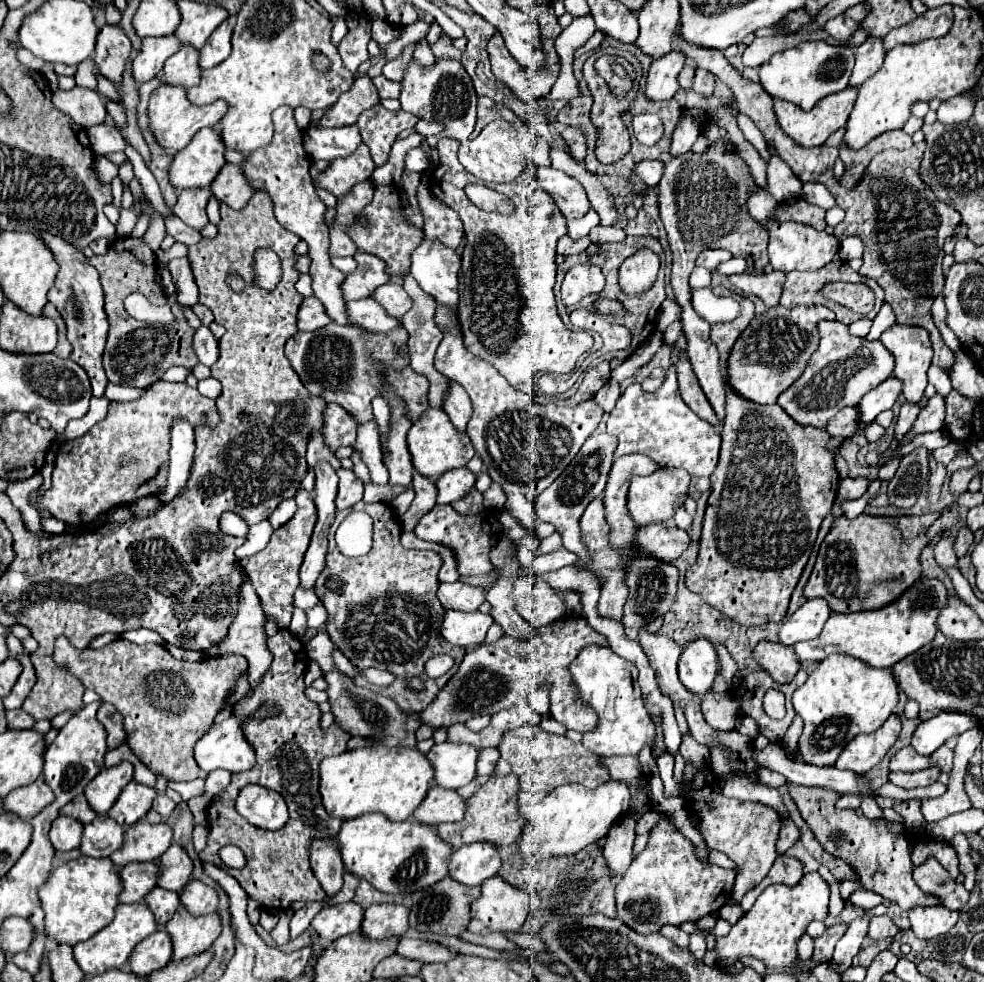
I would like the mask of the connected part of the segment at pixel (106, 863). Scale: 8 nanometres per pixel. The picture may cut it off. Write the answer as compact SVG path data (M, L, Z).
M81 855L79 859L53 869L37 893L45 913L45 935L57 943L67 943L73 947L79 941L93 937L113 921L115 907L119 903L117 897L121 893L121 879L119 871L109 859L93 859Z

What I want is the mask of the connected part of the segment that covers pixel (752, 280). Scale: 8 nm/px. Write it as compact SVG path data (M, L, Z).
M773 271L769 275L729 275L729 281L735 289L743 293L757 295L767 307L775 307L781 297L781 287L785 283L785 273Z

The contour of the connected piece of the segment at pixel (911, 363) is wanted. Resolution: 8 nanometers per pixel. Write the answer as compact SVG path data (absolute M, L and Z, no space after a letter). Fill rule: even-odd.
M893 325L881 335L881 343L895 357L893 375L903 383L901 395L905 403L919 403L927 387L927 369L933 357L929 333L921 327Z

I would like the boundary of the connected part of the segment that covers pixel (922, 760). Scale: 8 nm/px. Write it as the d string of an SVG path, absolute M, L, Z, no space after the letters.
M911 745L899 749L889 761L891 771L919 771L919 769L925 769L927 765L929 765L929 757L915 753Z

